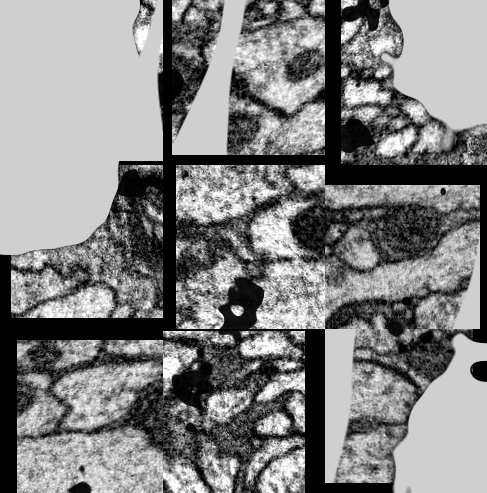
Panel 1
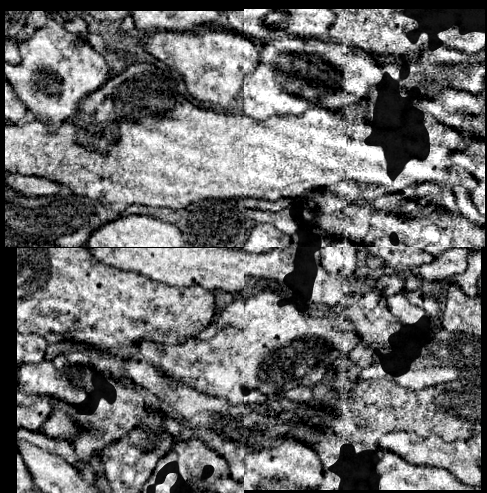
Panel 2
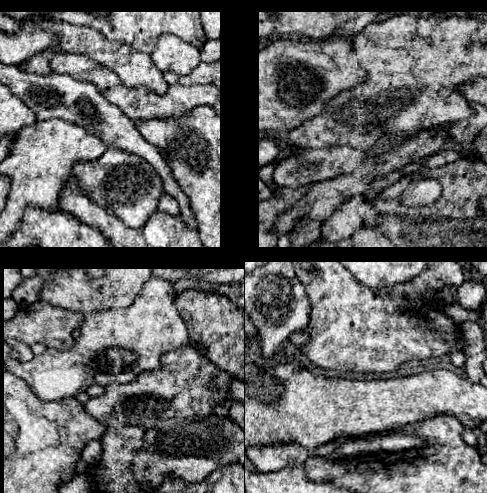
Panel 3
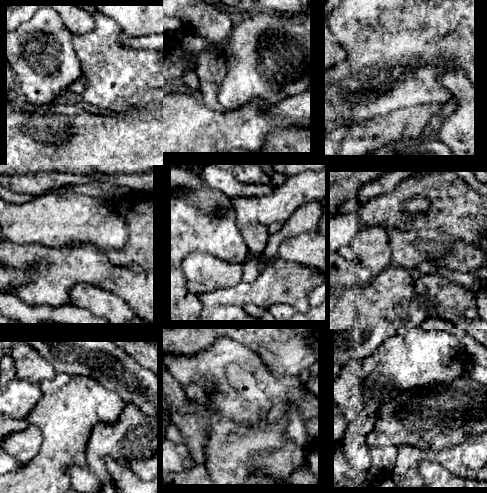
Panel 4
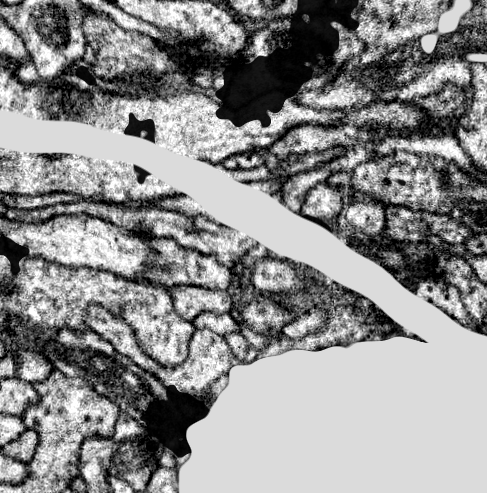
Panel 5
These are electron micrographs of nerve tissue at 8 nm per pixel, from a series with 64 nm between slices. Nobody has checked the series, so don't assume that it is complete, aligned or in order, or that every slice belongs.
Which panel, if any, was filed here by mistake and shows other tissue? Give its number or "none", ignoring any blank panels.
none

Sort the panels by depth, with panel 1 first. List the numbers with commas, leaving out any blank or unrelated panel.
1, 2, 5, 4, 3

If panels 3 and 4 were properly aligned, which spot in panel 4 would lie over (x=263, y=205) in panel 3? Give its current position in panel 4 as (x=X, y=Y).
(x=257, y=193)

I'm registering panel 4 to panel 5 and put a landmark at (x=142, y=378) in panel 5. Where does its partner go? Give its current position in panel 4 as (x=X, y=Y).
(x=142, y=372)

